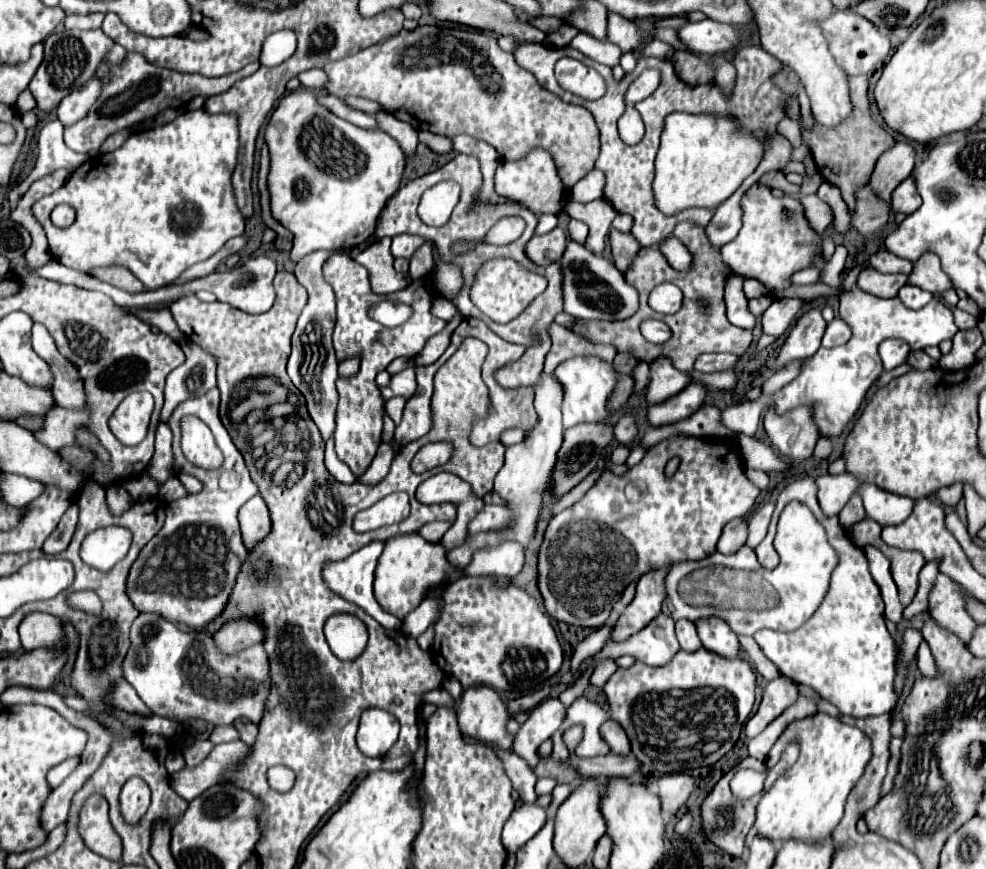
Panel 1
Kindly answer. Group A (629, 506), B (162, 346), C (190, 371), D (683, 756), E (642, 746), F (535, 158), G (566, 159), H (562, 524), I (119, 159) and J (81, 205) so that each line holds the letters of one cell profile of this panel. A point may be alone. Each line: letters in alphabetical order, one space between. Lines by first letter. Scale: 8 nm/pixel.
A H
B
C
D E
F
G
I J

